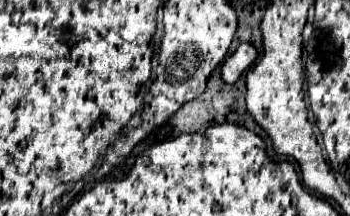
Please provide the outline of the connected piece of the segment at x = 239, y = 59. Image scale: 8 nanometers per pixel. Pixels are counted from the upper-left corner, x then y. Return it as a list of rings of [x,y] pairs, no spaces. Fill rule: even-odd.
[[[242,43],[226,61],[222,67],[222,79],[226,83],[234,83],[258,57],[258,51],[252,43]]]

